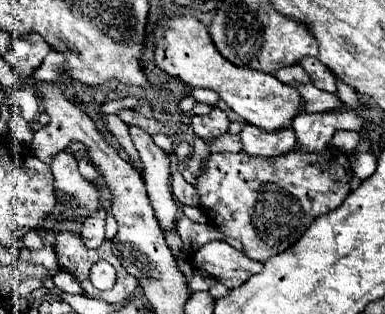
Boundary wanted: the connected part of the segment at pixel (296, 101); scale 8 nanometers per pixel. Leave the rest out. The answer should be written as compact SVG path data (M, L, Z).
M195 16L171 18L169 24L157 26L155 62L161 70L193 88L215 90L221 100L247 124L255 124L265 132L275 132L291 126L293 118L303 112L303 98L293 86L279 82L273 74L231 66L231 62L227 62L219 52L215 52L215 44L211 42L207 26Z

